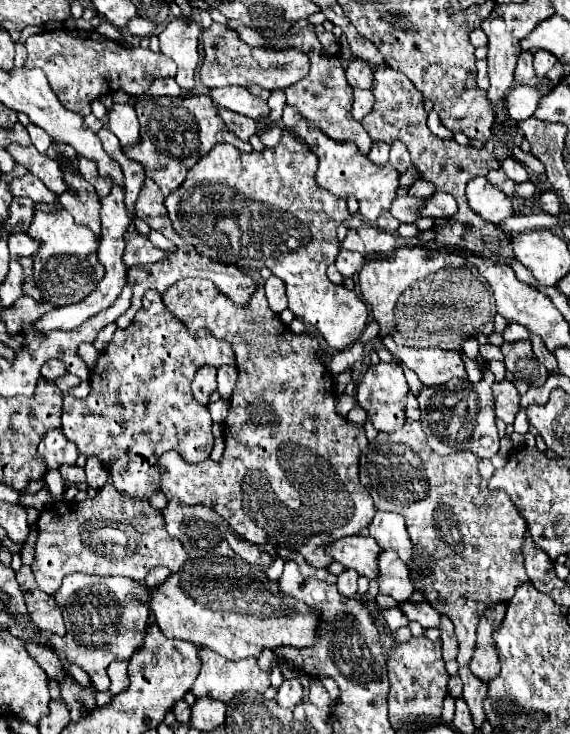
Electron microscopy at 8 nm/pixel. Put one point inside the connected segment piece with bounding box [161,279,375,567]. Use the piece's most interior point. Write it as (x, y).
(289, 476)

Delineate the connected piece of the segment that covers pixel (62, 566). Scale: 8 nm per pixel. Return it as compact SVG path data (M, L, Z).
M113 483L99 489L95 499L53 503L41 511L37 529L39 535L31 569L41 591L49 595L59 591L63 577L71 573L121 575L143 581L155 567L167 567L171 573L177 573L187 559L177 538L167 535L161 511L153 509L147 501L137 501L115 491Z

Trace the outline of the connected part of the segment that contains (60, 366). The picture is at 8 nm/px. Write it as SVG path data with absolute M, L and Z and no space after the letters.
M49 359L49 361L43 365L43 369L41 369L41 375L43 375L45 379L51 379L51 381L55 381L57 377L61 377L61 375L65 375L65 373L67 373L65 363L61 363L59 359Z

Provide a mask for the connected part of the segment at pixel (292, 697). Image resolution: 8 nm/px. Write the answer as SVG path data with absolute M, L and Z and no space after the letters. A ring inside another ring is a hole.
M289 679L289 681L283 681L281 687L277 689L275 701L277 701L281 707L293 711L293 709L301 703L301 697L303 697L303 687L301 687L299 679Z

